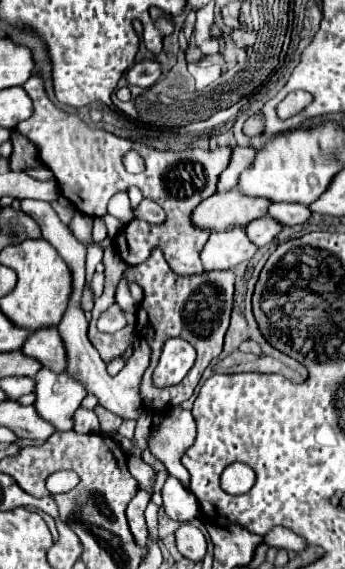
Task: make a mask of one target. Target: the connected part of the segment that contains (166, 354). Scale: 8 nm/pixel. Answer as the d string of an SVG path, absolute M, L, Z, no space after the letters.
M180 337L168 339L162 347L160 361L152 373L154 387L176 385L190 371L194 359L196 359L196 351L188 341Z

